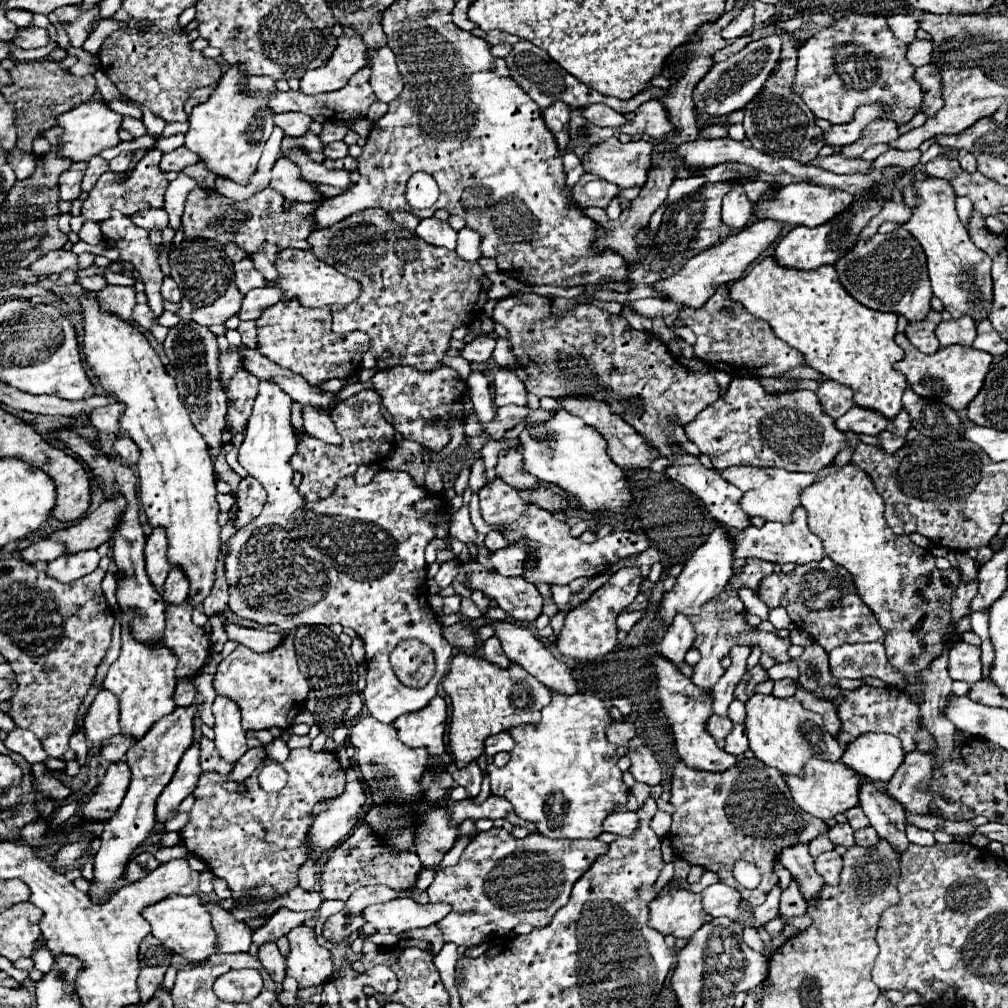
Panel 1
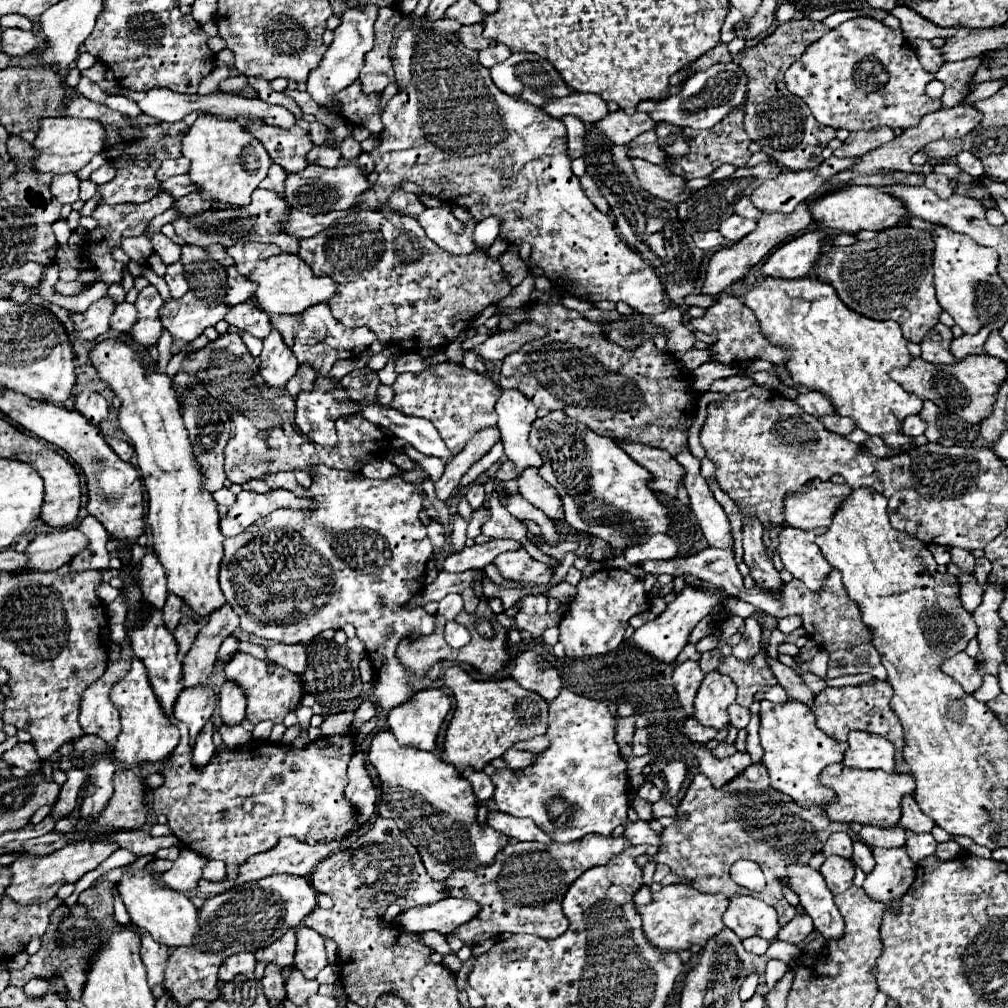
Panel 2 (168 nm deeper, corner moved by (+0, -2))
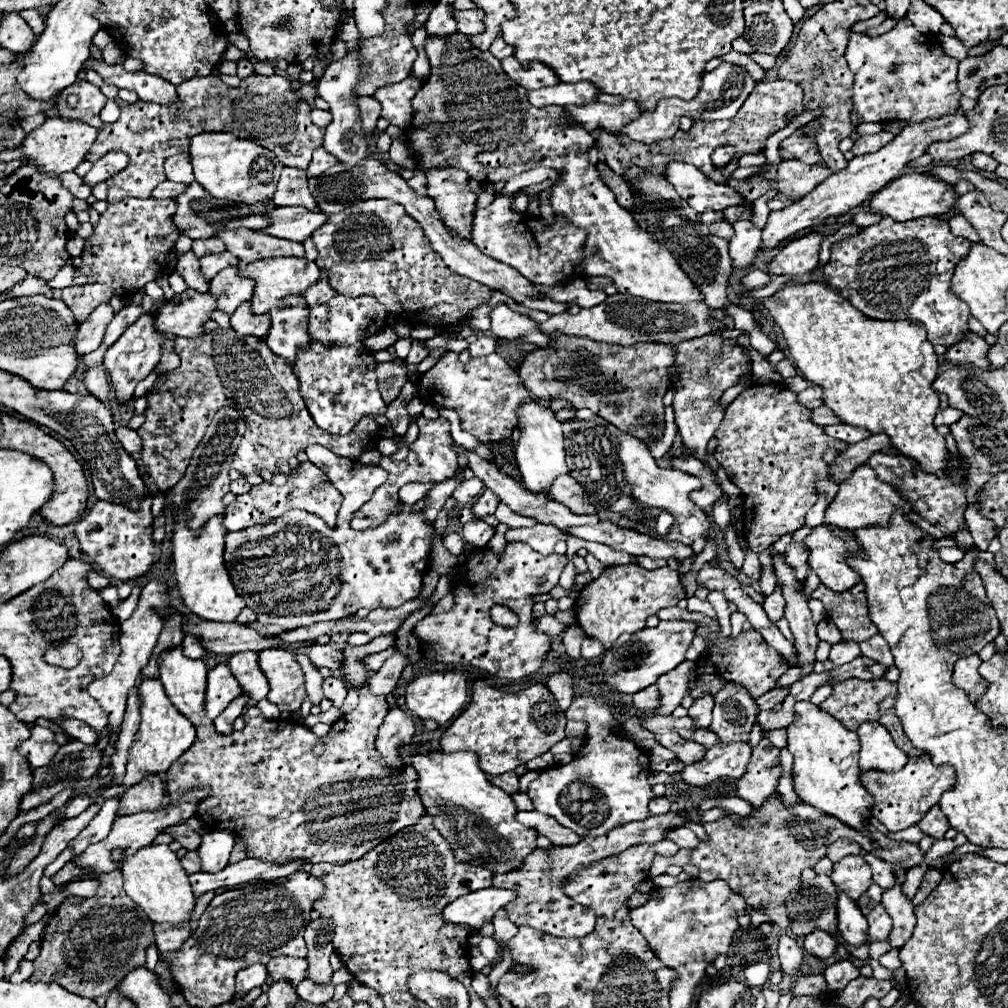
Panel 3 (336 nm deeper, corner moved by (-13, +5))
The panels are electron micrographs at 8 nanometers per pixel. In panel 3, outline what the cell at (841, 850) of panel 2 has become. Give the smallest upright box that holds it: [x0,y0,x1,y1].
[826,839,862,863]

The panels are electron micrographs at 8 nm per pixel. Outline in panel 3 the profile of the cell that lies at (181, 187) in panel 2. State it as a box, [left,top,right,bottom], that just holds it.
[152,181,188,199]

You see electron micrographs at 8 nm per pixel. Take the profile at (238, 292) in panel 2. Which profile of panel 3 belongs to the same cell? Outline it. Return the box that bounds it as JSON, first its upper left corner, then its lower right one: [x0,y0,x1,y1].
[210,267,256,315]

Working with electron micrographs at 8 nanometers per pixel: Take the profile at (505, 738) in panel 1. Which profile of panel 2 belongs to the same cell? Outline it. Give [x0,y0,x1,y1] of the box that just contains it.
[515,736,549,754]

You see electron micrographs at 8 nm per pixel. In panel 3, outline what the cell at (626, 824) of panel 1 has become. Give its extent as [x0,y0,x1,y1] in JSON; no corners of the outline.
[664,827,698,849]

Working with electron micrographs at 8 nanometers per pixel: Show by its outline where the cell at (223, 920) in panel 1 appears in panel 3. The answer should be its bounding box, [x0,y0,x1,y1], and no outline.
[236,963,268,995]

